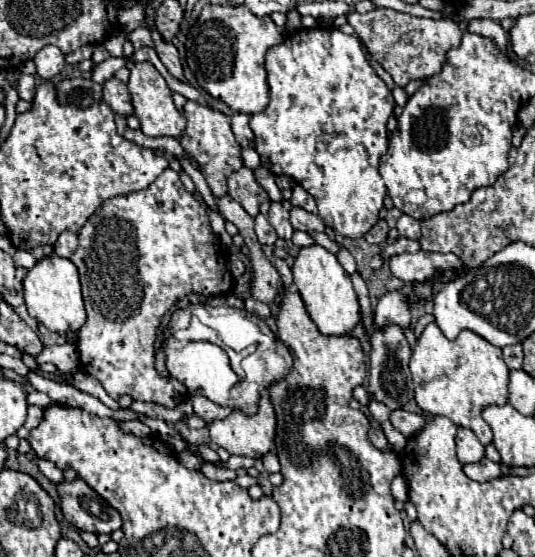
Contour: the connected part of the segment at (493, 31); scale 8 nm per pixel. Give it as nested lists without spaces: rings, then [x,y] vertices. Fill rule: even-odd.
[[[472,19],[466,25],[466,29],[468,31],[472,31],[472,33],[480,33],[480,35],[486,35],[486,37],[492,37],[496,43],[498,43],[498,47],[506,53],[506,45],[508,45],[508,39],[506,39],[506,33],[504,33],[504,29],[500,27],[500,23],[496,23],[496,21],[492,21],[492,19]]]

